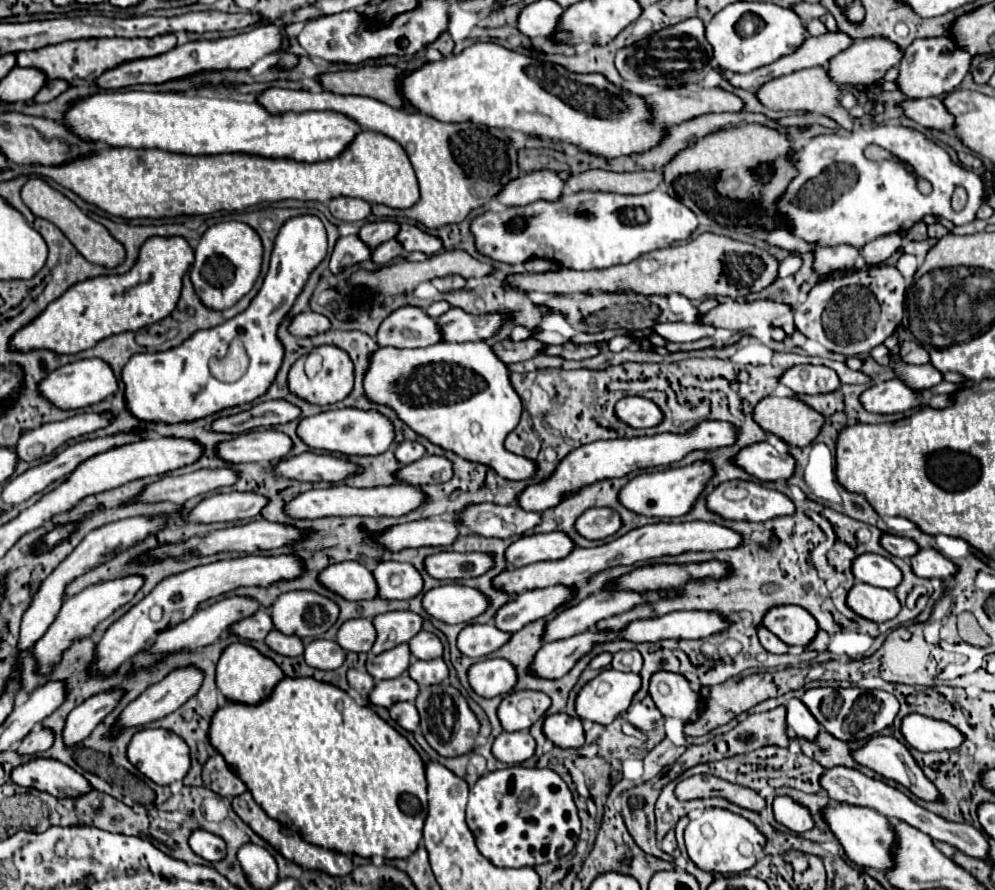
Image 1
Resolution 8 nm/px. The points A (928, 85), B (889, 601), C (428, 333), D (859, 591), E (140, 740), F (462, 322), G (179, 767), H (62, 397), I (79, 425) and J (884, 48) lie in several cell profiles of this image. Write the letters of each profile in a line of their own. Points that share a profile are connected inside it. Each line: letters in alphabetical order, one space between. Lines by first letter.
A
B D
C
E G
F
H
I
J

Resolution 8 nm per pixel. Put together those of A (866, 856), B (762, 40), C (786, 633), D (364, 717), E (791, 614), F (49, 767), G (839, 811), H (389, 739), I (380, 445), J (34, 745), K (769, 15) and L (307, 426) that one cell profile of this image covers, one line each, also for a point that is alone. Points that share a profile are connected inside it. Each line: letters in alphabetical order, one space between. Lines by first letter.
A G
B K
C E
D H
F
I L
J

